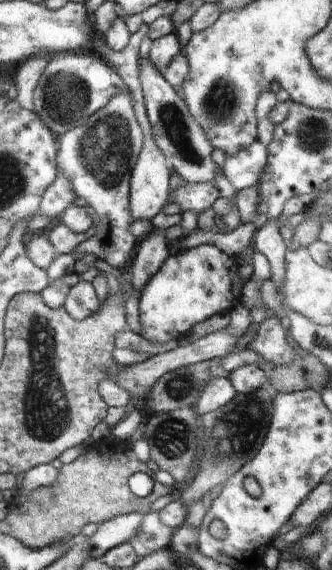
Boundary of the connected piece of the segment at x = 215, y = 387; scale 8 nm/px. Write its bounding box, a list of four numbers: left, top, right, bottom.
[193,374,237,415]

